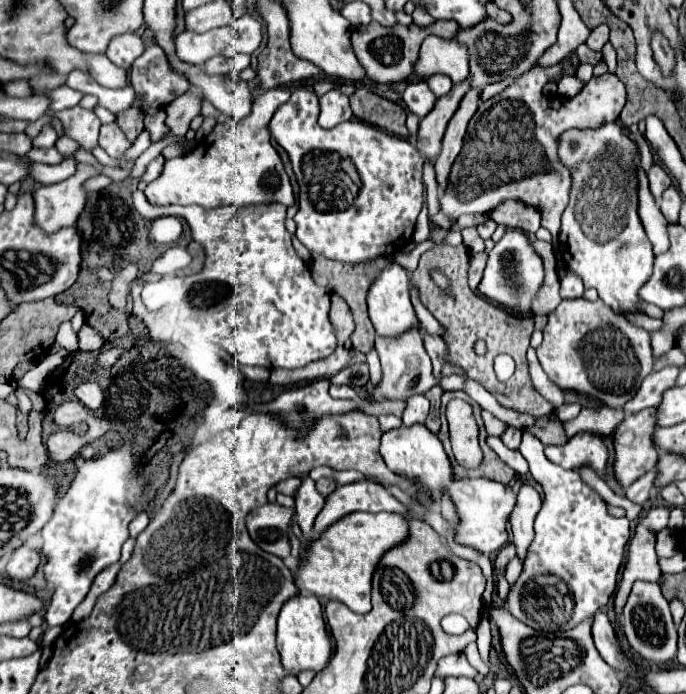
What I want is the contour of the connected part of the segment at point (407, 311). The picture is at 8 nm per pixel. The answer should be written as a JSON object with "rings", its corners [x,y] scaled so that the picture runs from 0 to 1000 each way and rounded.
{"rings":[[[579,378],[561,383],[561,389],[555,389],[555,395],[544,403],[535,421],[535,441],[538,441],[538,458],[552,484],[579,484],[596,473],[611,473],[602,438],[596,432],[596,398],[590,386],[582,383]]]}

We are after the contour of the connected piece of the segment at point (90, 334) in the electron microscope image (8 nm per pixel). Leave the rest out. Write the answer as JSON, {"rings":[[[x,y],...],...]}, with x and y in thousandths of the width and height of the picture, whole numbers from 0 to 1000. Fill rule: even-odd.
{"rings":[[[121,467],[115,476],[115,487],[118,487],[118,504],[138,504],[138,481],[141,476],[133,473],[130,467]]]}

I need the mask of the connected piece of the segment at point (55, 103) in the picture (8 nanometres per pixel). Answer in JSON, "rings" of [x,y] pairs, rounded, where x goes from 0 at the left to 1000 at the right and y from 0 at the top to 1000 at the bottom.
{"rings":[[[86,124],[86,127],[74,130],[74,133],[69,133],[69,138],[74,141],[74,156],[77,156],[80,161],[95,159],[95,156],[106,156],[106,153],[112,153],[115,144],[121,141],[118,133],[106,130],[106,127],[101,127],[101,124]]]}

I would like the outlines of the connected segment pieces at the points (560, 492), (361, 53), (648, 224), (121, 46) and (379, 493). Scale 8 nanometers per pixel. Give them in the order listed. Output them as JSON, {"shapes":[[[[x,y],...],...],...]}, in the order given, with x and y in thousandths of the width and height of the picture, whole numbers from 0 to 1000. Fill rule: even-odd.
{"shapes":[[[[762,622],[762,634],[759,634],[757,648],[770,666],[776,689],[786,695],[792,703],[792,729],[789,729],[786,741],[780,744],[780,775],[771,787],[768,807],[762,813],[762,824],[759,824],[751,847],[745,847],[745,853],[742,853],[739,879],[754,893],[759,893],[768,902],[777,902],[780,908],[797,908],[797,911],[829,908],[829,905],[841,902],[847,893],[862,890],[870,879],[876,879],[888,867],[891,856],[897,853],[899,824],[902,824],[902,816],[911,804],[911,787],[920,775],[917,749],[914,746],[894,746],[885,738],[882,720],[856,695],[850,695],[850,689],[841,677],[835,680],[835,677],[821,677],[818,671],[809,671],[794,657],[792,637],[786,631],[780,631],[774,622]],[[762,865],[765,865],[765,870],[786,870],[792,879],[789,876],[783,876],[783,879],[765,876]]],[[[637,29],[634,35],[620,37],[620,40],[605,37],[605,35],[599,35],[599,37],[576,35],[570,40],[561,40],[561,37],[552,37],[550,32],[541,32],[535,37],[515,40],[512,63],[515,63],[523,92],[532,98],[532,107],[544,118],[582,118],[602,104],[602,92],[611,84],[611,66],[625,49],[634,49],[643,55],[657,55],[666,49],[666,43],[669,43],[669,35],[657,32],[657,29]]],[[[929,239],[929,262],[931,262],[931,314],[943,334],[943,343],[952,352],[955,366],[966,366],[975,360],[975,343],[972,343],[972,317],[966,314],[964,303],[955,294],[955,285],[946,274],[943,251],[934,239]]],[[[191,46],[191,49],[173,49],[173,52],[162,55],[153,78],[168,95],[188,101],[194,86],[203,84],[208,78],[208,72],[211,72],[211,63],[208,63],[206,52],[200,46]]],[[[517,695],[494,700],[485,712],[477,715],[477,723],[465,744],[459,746],[459,769],[465,772],[488,746],[500,746],[515,738],[582,738],[585,726],[552,697],[544,695]]]]}

